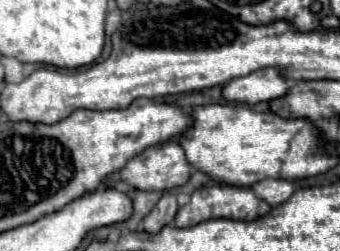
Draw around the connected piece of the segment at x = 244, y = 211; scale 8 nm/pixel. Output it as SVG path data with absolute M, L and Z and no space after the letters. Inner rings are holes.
M216 184L216 186L204 186L204 188L198 188L198 190L192 194L192 200L190 200L186 206L182 206L182 208L178 210L176 222L174 222L174 224L176 224L178 228L188 228L188 226L200 224L200 222L210 220L210 218L254 220L254 218L264 216L266 212L270 212L270 206L254 194L252 187Z

